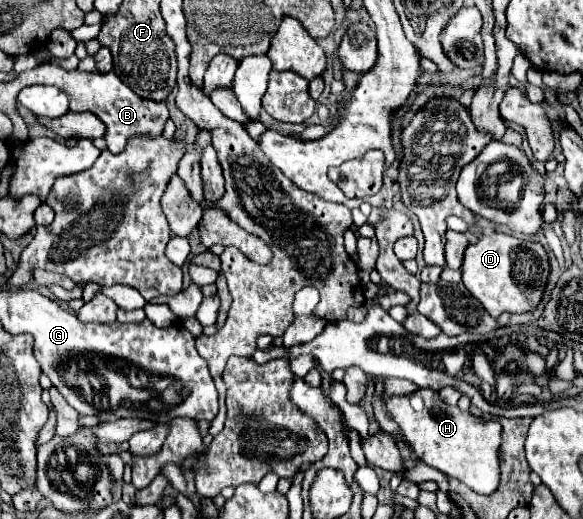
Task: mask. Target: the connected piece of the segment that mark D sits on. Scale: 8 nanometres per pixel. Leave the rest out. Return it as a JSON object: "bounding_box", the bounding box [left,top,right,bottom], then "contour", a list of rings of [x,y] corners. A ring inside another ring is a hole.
{"bounding_box":[461,233,549,317],"contour":[[[493,233],[493,235],[483,235],[483,237],[479,237],[477,243],[467,245],[461,271],[463,271],[463,285],[467,287],[467,291],[485,307],[485,311],[491,317],[499,317],[503,311],[527,313],[533,307],[537,307],[537,303],[541,301],[541,295],[543,295],[543,287],[549,277],[549,263],[547,263],[547,253],[539,243],[535,243],[527,237]]]}

